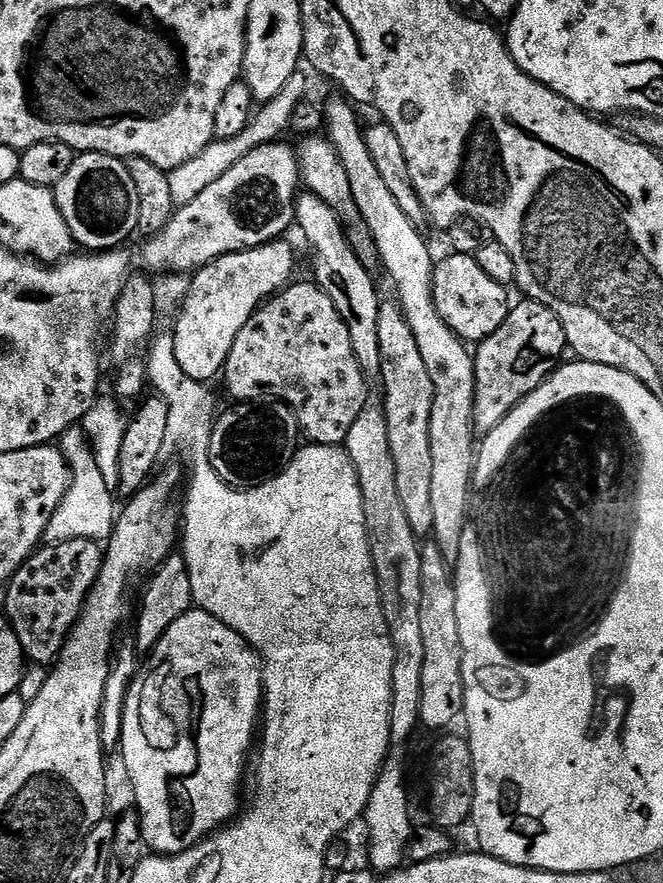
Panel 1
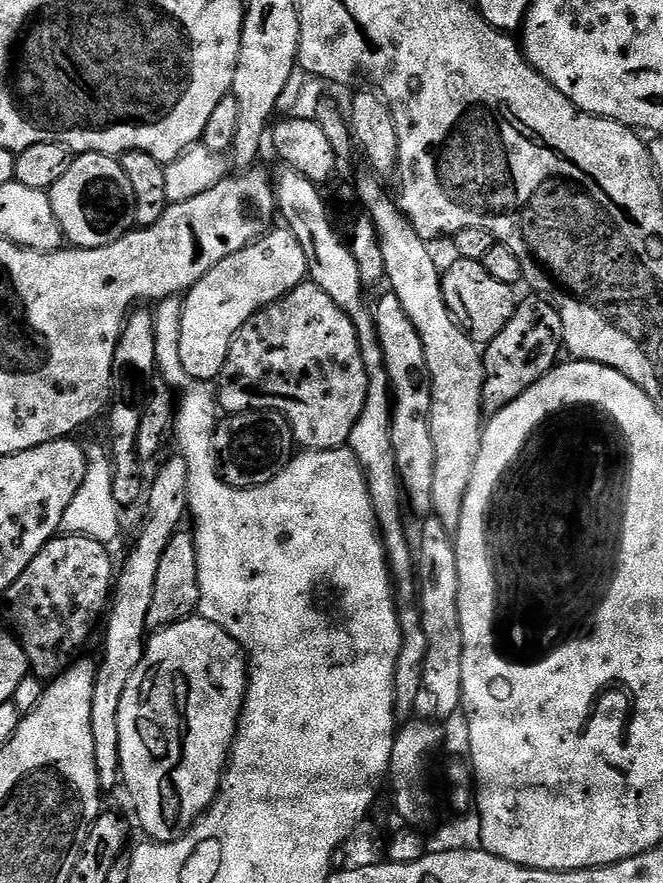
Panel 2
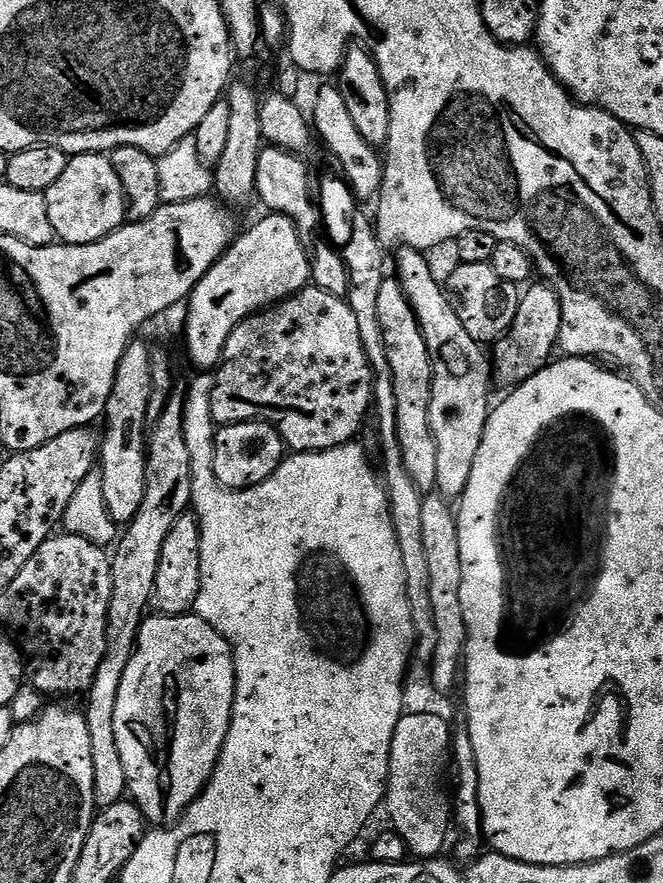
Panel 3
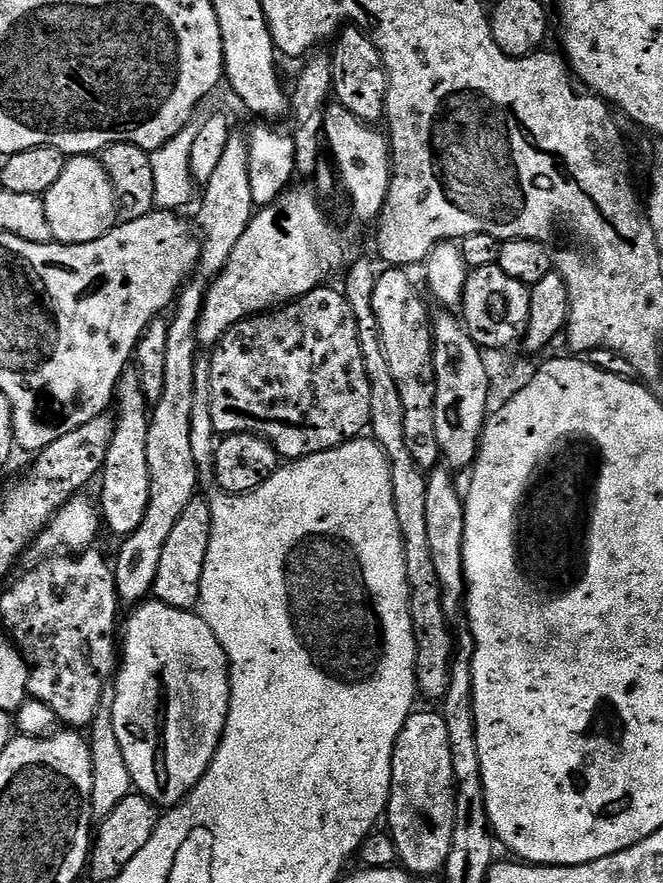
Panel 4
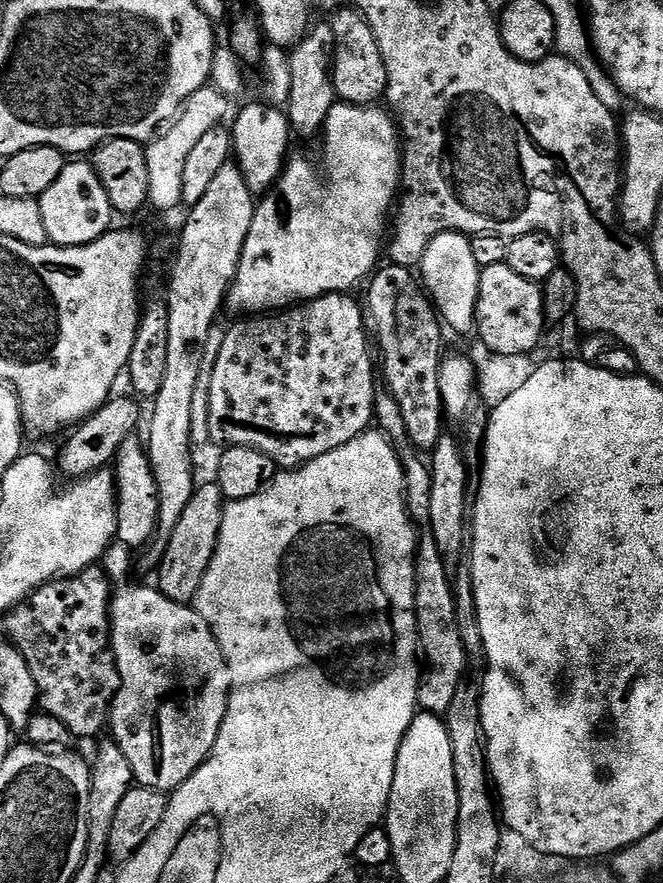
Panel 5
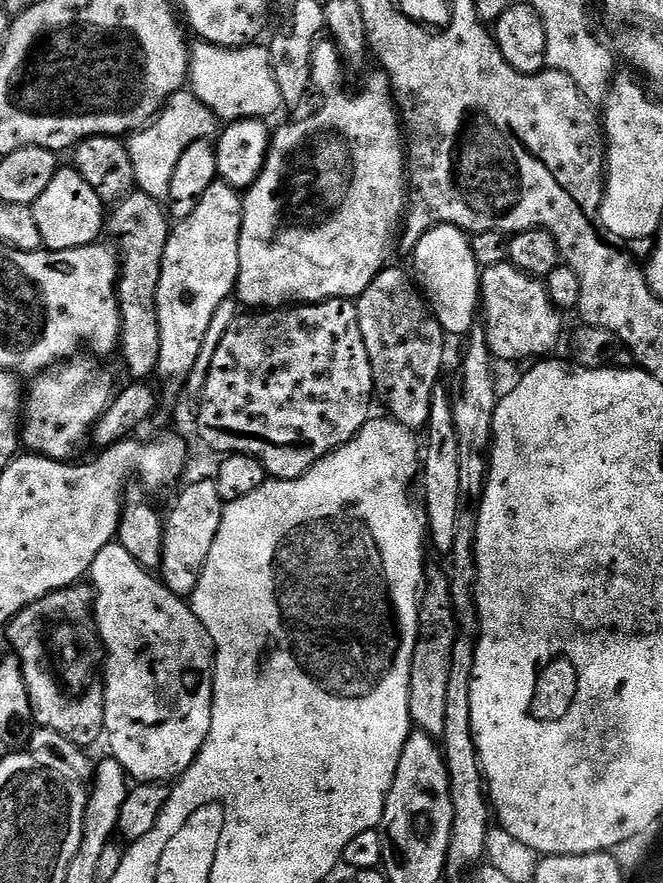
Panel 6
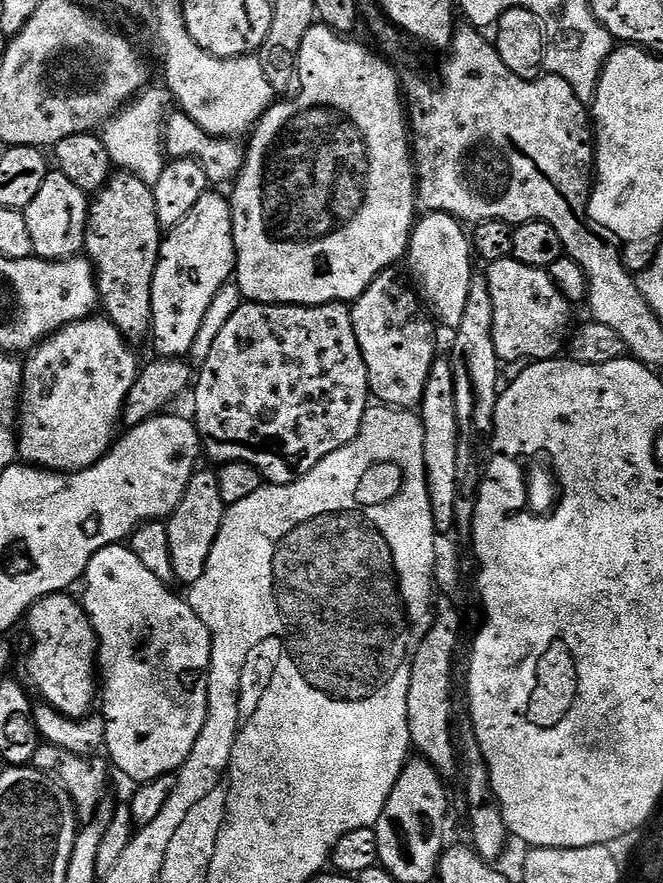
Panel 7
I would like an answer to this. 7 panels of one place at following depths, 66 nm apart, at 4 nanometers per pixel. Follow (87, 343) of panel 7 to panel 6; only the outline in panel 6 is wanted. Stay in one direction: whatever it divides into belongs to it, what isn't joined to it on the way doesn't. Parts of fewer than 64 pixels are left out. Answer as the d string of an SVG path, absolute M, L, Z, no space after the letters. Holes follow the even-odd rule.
M72 358L67 362L57 362L52 365L52 367L47 368L44 372L38 372L35 376L31 377L29 386L26 388L26 399L22 404L22 444L29 453L35 454L37 456L45 456L51 460L63 460L65 462L71 461L72 456L76 452L76 447L79 446L83 440L87 441L89 439L90 433L93 428L96 427L97 421L103 416L105 410L108 409L108 405L112 403L114 399L114 387L112 388L112 376L103 368L101 361L96 358L88 358L92 360L80 360L81 358Z

